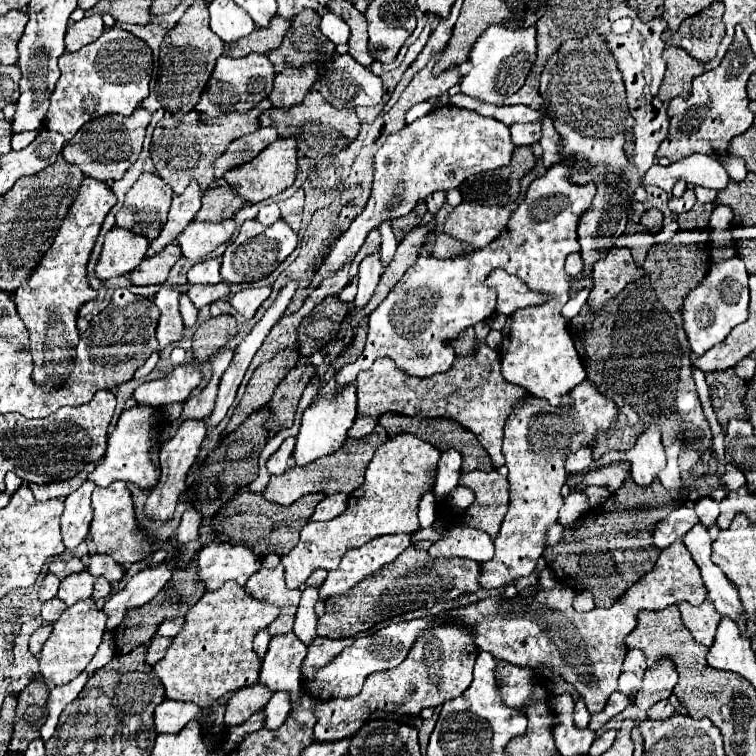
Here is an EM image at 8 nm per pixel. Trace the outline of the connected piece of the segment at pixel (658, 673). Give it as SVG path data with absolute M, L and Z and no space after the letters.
M669 658L659 660L657 664L649 666L645 670L645 678L641 684L641 690L635 696L635 704L643 710L651 708L659 700L667 700L673 694L673 688L677 684L677 670L675 664Z

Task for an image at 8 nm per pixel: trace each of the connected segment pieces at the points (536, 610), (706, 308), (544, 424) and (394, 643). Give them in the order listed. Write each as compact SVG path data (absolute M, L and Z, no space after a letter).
M679 540L679 542L671 544L669 548L665 548L661 552L655 568L647 576L643 576L637 584L633 584L625 592L625 596L619 602L615 602L611 608L593 608L591 612L579 614L571 606L573 590L565 588L565 586L555 586L551 590L539 590L537 594L531 594L531 596L485 598L485 600L479 600L475 604L465 606L465 608L445 612L443 620L459 620L459 624L467 624L467 628L471 628L471 632L475 632L475 646L479 646L479 650L491 652L497 660L507 660L515 666L529 666L529 668L547 666L547 668L551 668L553 672L563 676L565 682L569 682L577 688L577 692L585 700L589 714L597 714L605 708L609 696L617 690L621 664L627 654L625 638L627 638L627 634L631 634L631 630L635 630L637 614L641 610L663 610L663 608L677 604L681 600L685 600L693 606L699 606L699 604L703 604L703 600L707 596L705 590L707 588L701 580L697 564L693 562L685 544Z
M738 256L729 258L718 264L711 263L705 278L685 296L681 314L683 314L683 328L691 346L691 352L703 356L709 348L723 342L729 332L747 320L749 312L749 288L747 288L747 270Z
M583 380L571 390L575 400L573 408L553 408L547 400L527 396L525 404L515 408L511 420L505 426L503 454L509 468L511 502L495 538L495 556L481 564L479 586L495 590L511 584L521 576L529 576L537 560L541 558L547 542L547 530L557 522L557 514L563 506L561 488L565 484L565 460L567 454L585 448L595 442L595 434L609 432L611 422L617 418L617 406L599 394L599 390Z
M419 618L419 620L391 624L387 628L377 630L371 636L359 636L353 646L345 648L331 664L323 666L315 674L315 680L307 680L304 683L305 692L315 696L317 700L357 696L361 692L361 688L363 688L363 680L369 674L391 670L391 668L399 666L407 658L407 652L411 650L411 644L415 644L415 640L419 638L419 632L423 632L423 628L429 628L431 622L433 622L433 618Z

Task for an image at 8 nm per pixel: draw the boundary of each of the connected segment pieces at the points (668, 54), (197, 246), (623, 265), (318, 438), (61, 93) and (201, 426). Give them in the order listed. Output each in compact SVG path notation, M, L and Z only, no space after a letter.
M673 46L665 48L663 58L667 62L667 72L665 72L665 80L659 88L659 100L669 102L677 96L681 96L681 98L691 96L691 80L705 72L703 64L699 60L691 58L681 48L673 48Z
M193 220L177 238L183 256L191 260L201 260L217 250L217 246L227 244L235 232L233 220L223 222L197 222Z
M611 248L605 258L595 262L593 266L593 280L595 286L589 294L587 306L593 312L599 312L599 308L615 294L619 294L631 280L641 278L643 270L633 262L629 248Z
M347 386L347 388L339 388L335 390L331 396L319 398L317 402L313 402L305 412L303 412L303 420L301 420L301 430L297 434L297 444L293 450L293 460L297 466L307 466L311 462L315 462L321 456L327 456L331 452L337 452L345 440L349 438L347 432L351 428L351 424L355 422L357 416L357 394L355 394L355 386Z
M113 26L79 52L65 52L59 58L59 68L61 78L51 94L51 106L43 126L63 134L65 140L71 140L85 122L105 114L127 116L149 96L153 54L143 40L123 30L121 26Z
M187 420L179 426L177 430L177 436L169 442L165 442L161 446L161 454L159 454L159 460L161 460L161 480L159 480L159 486L151 492L151 496L147 498L145 502L145 516L151 518L151 520L159 520L159 522L169 522L173 518L173 512L175 512L175 506L183 500L183 492L187 490L187 484L185 484L185 478L187 478L187 472L189 468L193 466L197 454L199 454L199 446L205 438L205 422L203 420Z

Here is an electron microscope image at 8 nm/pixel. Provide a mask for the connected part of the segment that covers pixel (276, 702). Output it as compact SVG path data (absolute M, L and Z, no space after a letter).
M275 692L275 696L267 702L263 712L265 712L265 728L271 730L279 728L291 712L291 698L287 696L287 692Z

